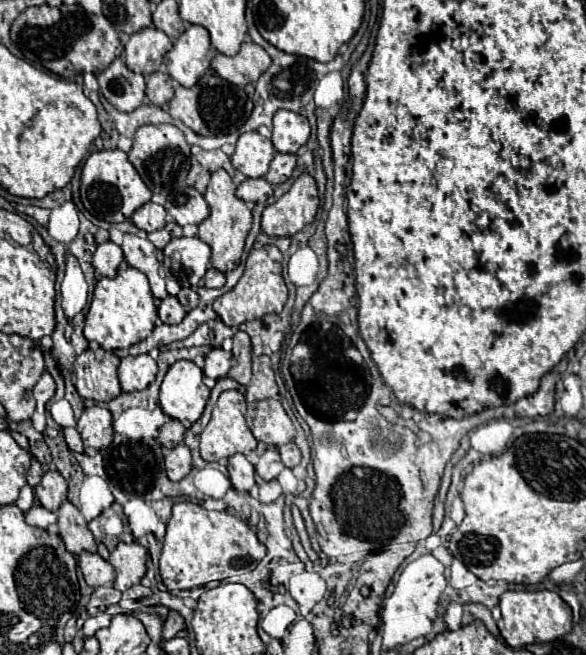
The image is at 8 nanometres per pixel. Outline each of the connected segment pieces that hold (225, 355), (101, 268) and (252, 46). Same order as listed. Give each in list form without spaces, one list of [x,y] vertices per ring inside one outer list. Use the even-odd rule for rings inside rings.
[[[214,348],[206,354],[206,366],[204,366],[204,374],[210,378],[222,378],[230,372],[232,368],[232,354],[222,350],[222,348]]]
[[[108,240],[96,248],[96,252],[92,256],[92,266],[100,276],[110,276],[110,274],[116,274],[122,260],[124,260],[122,248]]]
[[[244,42],[236,56],[218,54],[212,60],[212,68],[218,72],[218,76],[226,78],[236,86],[246,86],[250,82],[256,82],[260,74],[268,70],[268,66],[270,66],[270,56],[256,42]]]

